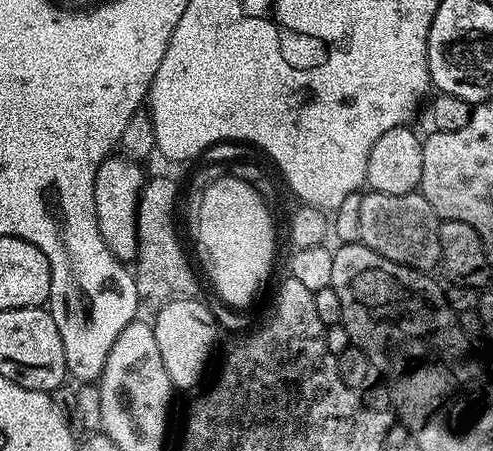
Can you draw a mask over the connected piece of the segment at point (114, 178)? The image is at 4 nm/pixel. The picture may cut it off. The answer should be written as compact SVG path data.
M111 154L102 161L94 179L94 210L98 229L108 250L120 261L130 262L137 255L135 234L135 211L138 208L138 194L142 191L143 165L122 154Z

